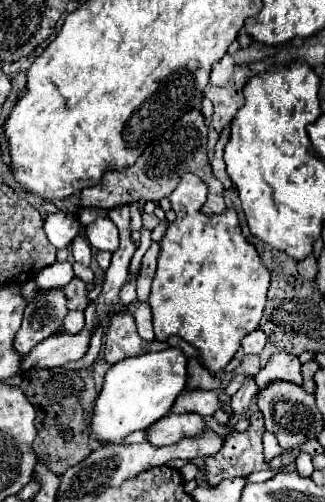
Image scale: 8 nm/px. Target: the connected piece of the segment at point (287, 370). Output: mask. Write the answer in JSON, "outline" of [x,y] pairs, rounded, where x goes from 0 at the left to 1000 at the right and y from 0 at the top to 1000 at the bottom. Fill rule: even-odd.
{"outline":[[[862,701],[843,705],[825,725],[788,745],[788,765],[800,777],[825,773],[837,761],[849,757],[886,757],[886,761],[911,761],[929,765],[929,745],[923,745],[923,721],[911,709]]]}

